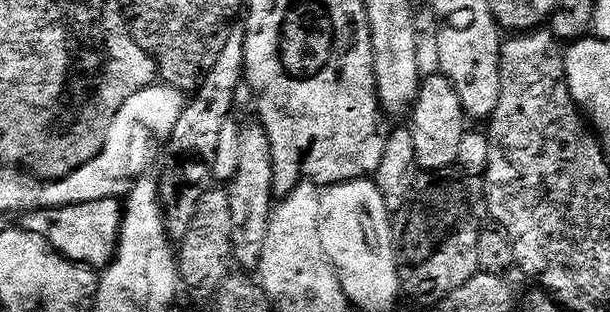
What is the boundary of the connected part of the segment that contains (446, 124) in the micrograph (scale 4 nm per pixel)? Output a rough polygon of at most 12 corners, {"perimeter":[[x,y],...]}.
{"perimeter":[[441,72],[412,103],[418,167],[458,163],[467,115]]}

